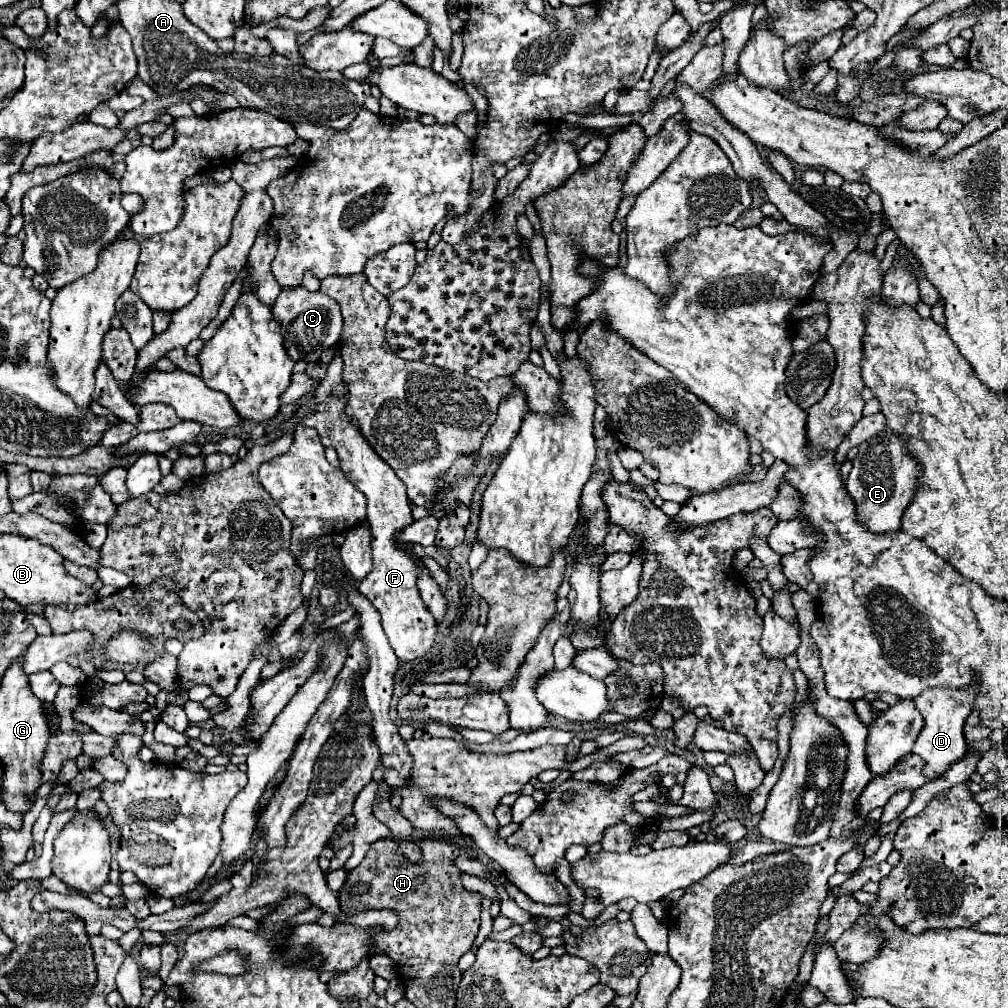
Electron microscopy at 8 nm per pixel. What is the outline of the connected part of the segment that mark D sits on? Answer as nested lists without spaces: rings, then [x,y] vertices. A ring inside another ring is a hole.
[[[966,685],[960,689],[948,689],[948,687],[936,687],[936,689],[924,689],[920,693],[920,697],[916,697],[916,707],[922,713],[926,725],[920,731],[916,745],[914,745],[914,753],[920,755],[926,761],[924,767],[924,775],[934,779],[940,777],[952,763],[956,763],[958,759],[964,757],[966,753],[966,739],[962,735],[962,727],[966,717],[972,711],[972,703],[974,703],[974,693],[976,693],[976,685]]]

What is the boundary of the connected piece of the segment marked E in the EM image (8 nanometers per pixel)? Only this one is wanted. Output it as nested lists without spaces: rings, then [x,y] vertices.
[[[884,429],[882,433],[858,447],[858,455],[852,461],[852,465],[854,467],[848,475],[846,491],[856,503],[856,515],[860,525],[864,525],[870,533],[898,533],[902,529],[900,517],[912,501],[916,479],[920,475],[920,469],[912,463],[906,445],[890,429]]]

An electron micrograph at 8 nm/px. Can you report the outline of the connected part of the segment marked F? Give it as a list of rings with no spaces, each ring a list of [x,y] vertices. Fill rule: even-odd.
[[[328,397],[324,403],[316,407],[316,411],[308,419],[296,419],[302,425],[308,425],[318,431],[322,445],[336,449],[340,457],[340,467],[346,473],[346,477],[366,495],[368,499],[368,525],[370,525],[370,537],[372,537],[372,573],[368,573],[368,579],[364,579],[358,585],[358,591],[378,609],[382,617],[384,631],[388,635],[388,641],[402,661],[414,661],[420,659],[424,653],[430,651],[434,637],[436,637],[436,619],[424,605],[420,591],[416,587],[418,575],[420,575],[420,563],[412,557],[410,547],[398,541],[398,533],[402,533],[408,525],[414,523],[412,509],[408,505],[406,487],[400,483],[396,473],[386,465],[372,447],[364,441],[364,437],[356,431],[352,423],[348,423],[348,417],[344,417],[344,399]]]

